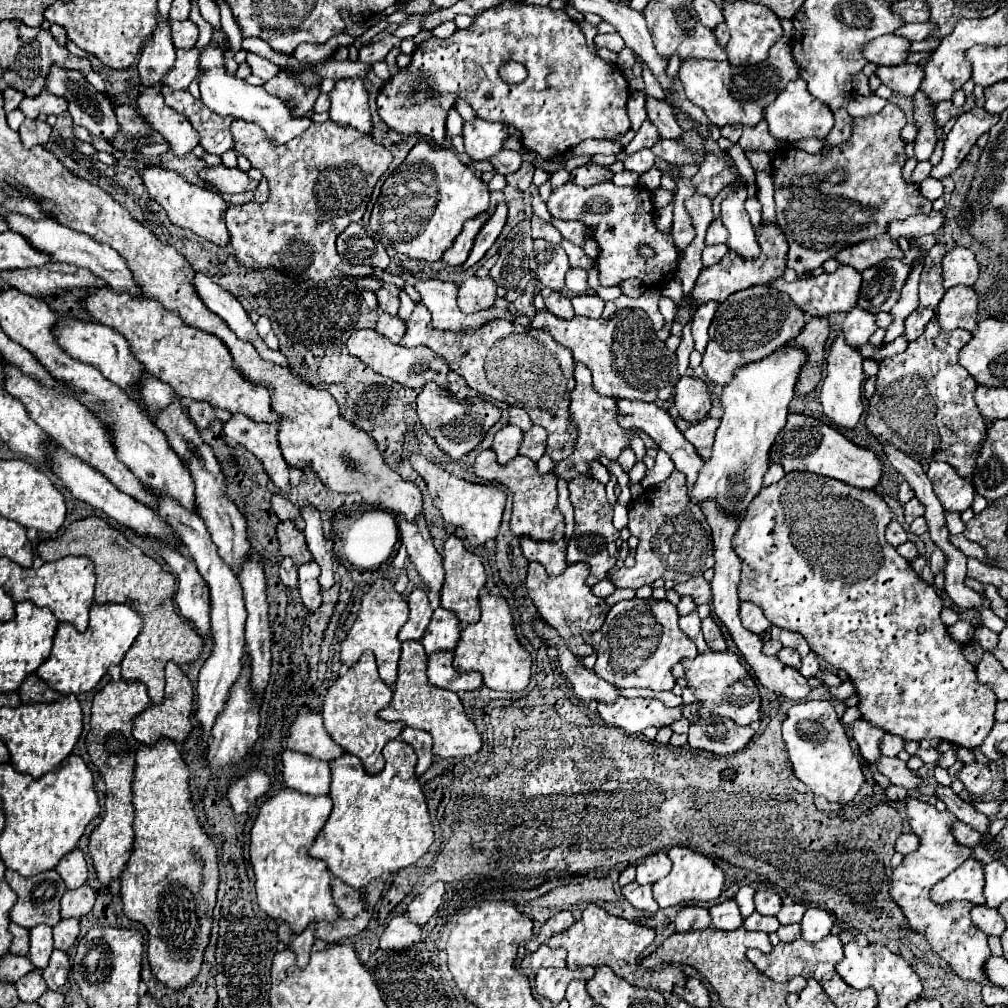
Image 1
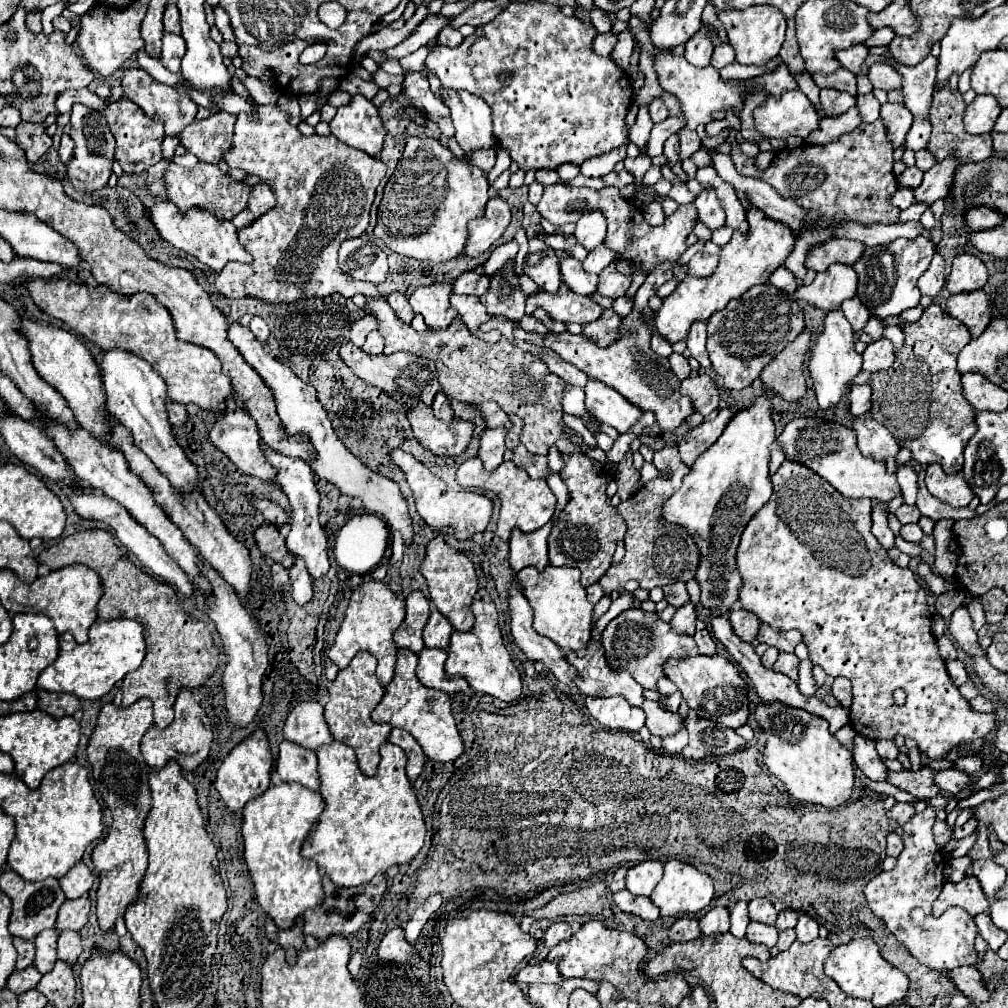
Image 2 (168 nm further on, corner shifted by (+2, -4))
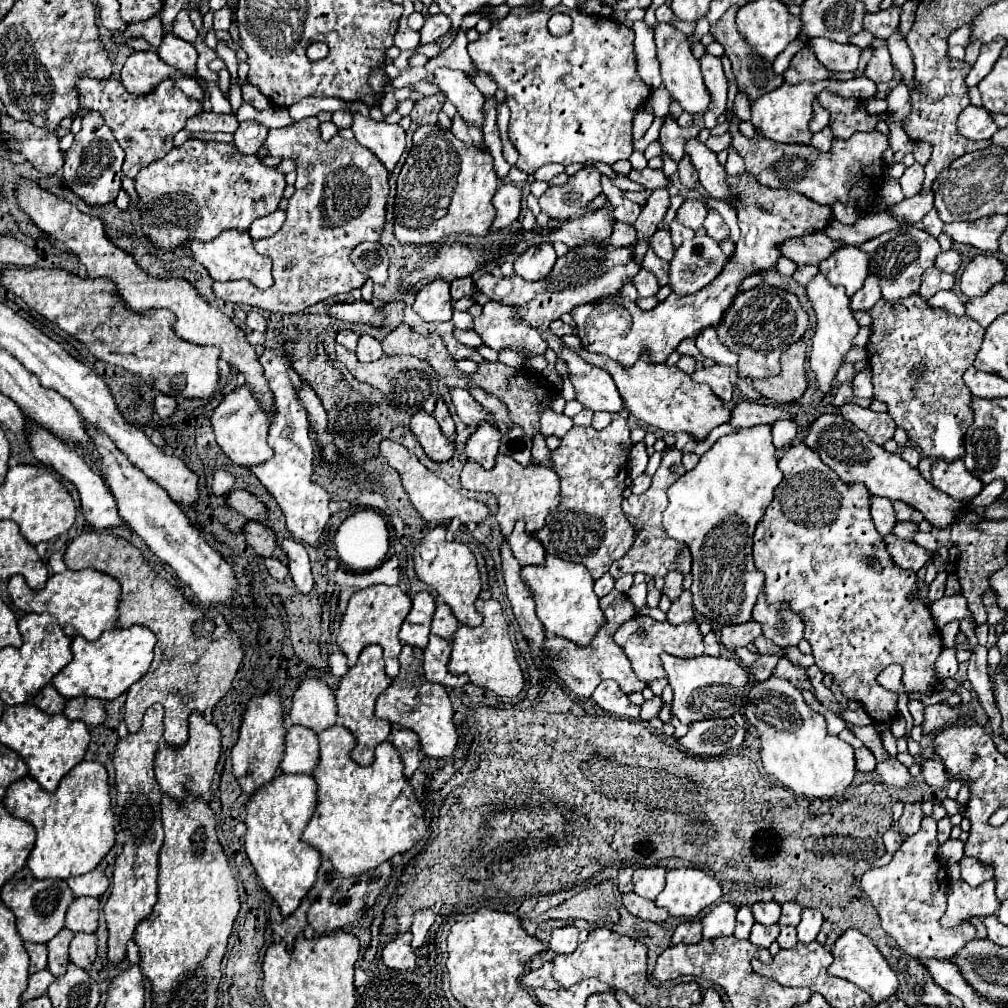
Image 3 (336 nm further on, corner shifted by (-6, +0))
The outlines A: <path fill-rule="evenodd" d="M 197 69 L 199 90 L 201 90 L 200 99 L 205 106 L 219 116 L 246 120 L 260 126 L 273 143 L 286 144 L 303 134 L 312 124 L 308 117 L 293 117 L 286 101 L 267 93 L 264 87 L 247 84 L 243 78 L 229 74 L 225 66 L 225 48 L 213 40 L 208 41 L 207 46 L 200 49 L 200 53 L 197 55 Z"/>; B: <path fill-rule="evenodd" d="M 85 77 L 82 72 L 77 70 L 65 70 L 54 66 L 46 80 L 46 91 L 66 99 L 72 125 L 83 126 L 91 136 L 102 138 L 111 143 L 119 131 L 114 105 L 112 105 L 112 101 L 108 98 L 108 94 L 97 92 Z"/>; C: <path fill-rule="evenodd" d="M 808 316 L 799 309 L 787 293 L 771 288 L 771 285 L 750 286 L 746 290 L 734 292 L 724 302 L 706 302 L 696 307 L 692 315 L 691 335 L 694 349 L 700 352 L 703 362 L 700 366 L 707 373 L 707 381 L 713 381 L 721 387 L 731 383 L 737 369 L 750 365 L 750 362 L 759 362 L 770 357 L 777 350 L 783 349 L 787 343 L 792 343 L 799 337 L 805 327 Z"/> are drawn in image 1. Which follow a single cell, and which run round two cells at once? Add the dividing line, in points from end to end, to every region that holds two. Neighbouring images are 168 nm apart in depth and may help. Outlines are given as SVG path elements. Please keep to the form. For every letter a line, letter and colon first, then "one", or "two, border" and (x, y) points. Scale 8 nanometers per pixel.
A: one
B: one
C: two, border (718, 303), (708, 326), (708, 339), (703, 354)

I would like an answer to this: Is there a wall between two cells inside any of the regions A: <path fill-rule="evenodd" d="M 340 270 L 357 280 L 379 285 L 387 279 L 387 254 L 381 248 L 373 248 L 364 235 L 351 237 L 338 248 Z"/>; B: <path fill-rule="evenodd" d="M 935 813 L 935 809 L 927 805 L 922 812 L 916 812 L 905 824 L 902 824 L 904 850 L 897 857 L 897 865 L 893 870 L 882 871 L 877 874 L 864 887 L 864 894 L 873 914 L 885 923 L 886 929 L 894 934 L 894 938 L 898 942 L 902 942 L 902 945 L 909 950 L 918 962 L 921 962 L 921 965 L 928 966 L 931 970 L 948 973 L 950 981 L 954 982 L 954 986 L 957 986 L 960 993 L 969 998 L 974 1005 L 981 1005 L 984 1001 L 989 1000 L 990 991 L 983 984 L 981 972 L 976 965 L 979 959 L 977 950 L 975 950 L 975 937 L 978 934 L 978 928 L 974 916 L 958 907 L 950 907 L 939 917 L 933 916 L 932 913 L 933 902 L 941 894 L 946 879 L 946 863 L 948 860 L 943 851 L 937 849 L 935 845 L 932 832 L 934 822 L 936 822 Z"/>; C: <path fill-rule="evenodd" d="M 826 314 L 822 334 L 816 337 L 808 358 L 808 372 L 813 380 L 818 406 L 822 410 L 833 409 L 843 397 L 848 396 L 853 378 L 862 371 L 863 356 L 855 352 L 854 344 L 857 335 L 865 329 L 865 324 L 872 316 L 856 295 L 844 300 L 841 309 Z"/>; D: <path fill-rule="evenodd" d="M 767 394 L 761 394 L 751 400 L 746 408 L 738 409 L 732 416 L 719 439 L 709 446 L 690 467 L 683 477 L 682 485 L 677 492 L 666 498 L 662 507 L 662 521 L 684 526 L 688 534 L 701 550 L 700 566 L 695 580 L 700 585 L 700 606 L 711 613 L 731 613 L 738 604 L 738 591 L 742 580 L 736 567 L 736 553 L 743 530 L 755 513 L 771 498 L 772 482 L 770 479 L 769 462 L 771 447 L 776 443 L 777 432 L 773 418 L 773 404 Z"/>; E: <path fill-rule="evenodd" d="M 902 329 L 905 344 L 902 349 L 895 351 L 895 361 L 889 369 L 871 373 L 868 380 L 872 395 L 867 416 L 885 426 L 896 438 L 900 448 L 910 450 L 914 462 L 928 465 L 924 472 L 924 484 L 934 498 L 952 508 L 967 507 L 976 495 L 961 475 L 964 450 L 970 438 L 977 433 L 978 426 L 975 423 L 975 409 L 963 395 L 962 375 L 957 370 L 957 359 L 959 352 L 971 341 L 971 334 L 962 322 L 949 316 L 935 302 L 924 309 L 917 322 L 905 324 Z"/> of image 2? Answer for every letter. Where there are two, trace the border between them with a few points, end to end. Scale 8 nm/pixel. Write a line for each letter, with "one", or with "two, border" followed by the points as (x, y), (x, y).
A: one
B: two, border (975, 965), (961, 965), (947, 972)
C: two, border (841, 309), (844, 317), (857, 334)
D: one
E: two, border (928, 465), (931, 462), (936, 462), (948, 473), (960, 474)

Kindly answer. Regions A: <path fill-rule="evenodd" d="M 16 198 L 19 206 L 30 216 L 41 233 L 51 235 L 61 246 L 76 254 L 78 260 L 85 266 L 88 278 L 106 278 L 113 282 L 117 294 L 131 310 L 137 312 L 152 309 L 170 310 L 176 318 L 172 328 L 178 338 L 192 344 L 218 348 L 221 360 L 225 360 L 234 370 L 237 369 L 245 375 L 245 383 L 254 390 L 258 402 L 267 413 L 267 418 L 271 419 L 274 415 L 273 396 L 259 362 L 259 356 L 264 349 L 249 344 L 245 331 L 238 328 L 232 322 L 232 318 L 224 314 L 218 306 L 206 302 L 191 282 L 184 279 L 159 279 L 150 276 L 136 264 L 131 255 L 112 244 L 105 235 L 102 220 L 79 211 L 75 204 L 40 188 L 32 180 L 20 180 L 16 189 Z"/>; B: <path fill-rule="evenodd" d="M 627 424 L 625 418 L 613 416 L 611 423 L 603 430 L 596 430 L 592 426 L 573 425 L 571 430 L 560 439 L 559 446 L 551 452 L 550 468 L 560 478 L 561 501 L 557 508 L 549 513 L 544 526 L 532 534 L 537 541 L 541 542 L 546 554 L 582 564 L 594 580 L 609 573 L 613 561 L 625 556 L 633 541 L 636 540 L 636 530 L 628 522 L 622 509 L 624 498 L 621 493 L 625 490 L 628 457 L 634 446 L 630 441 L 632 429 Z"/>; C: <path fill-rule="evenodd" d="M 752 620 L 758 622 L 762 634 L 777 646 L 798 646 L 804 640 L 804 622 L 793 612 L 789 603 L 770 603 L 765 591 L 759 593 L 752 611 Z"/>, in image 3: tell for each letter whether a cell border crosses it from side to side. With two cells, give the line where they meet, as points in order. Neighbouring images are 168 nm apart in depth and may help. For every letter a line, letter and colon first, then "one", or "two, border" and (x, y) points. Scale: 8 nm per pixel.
A: one
B: one
C: one

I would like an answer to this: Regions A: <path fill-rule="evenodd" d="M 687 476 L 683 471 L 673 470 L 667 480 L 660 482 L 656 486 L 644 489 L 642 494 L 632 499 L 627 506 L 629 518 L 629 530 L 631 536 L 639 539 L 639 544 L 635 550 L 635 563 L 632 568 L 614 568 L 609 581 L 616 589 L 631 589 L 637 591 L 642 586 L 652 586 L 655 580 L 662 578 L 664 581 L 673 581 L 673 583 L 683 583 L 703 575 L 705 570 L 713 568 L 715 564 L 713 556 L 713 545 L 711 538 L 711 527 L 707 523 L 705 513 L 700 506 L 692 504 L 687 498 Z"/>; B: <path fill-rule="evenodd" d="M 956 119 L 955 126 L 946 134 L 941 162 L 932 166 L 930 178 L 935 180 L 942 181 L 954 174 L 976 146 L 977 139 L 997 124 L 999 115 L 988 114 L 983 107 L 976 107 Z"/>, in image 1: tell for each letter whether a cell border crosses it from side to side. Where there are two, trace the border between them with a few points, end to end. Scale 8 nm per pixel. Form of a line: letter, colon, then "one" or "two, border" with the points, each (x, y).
A: one
B: one

